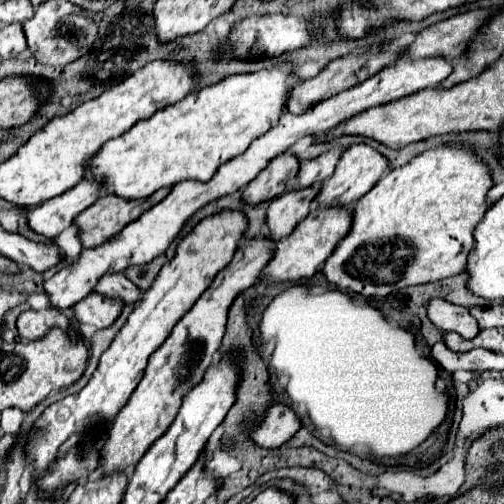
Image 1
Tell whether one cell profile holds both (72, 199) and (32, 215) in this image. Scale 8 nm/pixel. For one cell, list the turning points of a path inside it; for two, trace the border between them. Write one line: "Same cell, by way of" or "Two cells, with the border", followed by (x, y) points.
Same cell, by way of (42, 214)

